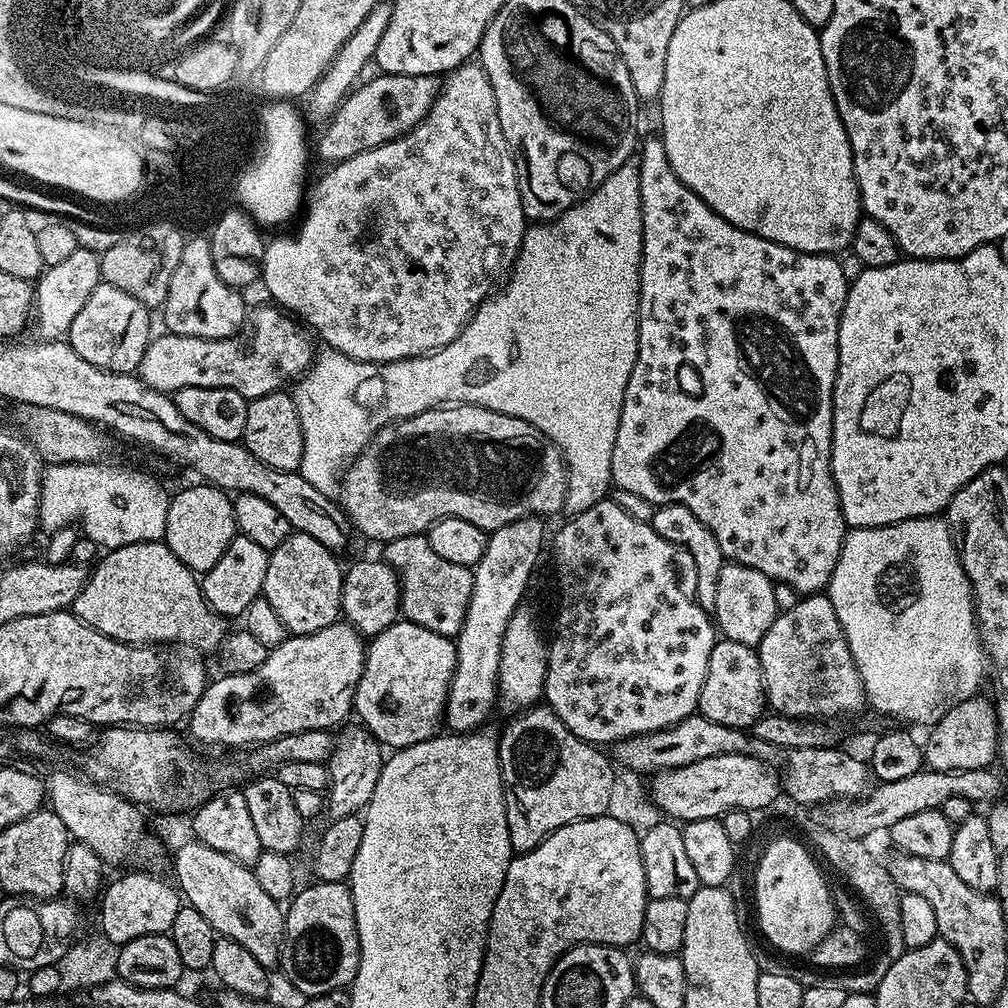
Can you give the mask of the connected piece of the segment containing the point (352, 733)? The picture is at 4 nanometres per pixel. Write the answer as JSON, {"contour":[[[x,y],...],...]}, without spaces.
{"contour":[[[345,727],[345,732],[335,737],[332,756],[326,762],[329,779],[326,789],[326,812],[329,812],[332,820],[363,813],[374,794],[374,786],[382,774],[386,759],[386,752],[380,741],[374,739],[367,728],[355,727]]]}

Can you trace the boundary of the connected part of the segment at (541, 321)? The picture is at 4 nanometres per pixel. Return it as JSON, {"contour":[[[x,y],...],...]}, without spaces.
{"contour":[[[629,162],[614,170],[610,178],[561,216],[533,223],[525,231],[520,253],[506,283],[472,313],[472,319],[454,342],[437,352],[385,364],[362,362],[331,350],[319,353],[312,364],[322,368],[320,376],[326,376],[332,388],[326,390],[328,394],[306,394],[306,402],[294,402],[298,422],[302,422],[302,478],[306,478],[310,486],[322,490],[322,494],[335,497],[348,465],[389,424],[431,408],[480,400],[483,408],[522,418],[549,436],[564,453],[564,465],[568,468],[563,511],[575,514],[590,510],[590,506],[605,499],[609,495],[608,488],[613,487],[614,438],[618,434],[626,382],[638,354],[641,258],[640,169]]]}

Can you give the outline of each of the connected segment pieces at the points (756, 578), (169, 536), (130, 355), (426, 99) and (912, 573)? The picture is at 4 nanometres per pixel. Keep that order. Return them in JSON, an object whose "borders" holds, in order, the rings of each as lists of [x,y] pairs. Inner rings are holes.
{"borders":[[[[725,562],[722,574],[718,574],[718,594],[714,594],[714,606],[710,609],[719,635],[751,648],[759,646],[778,615],[776,591],[777,585],[766,574],[750,566]]],[[[195,483],[169,499],[163,543],[176,555],[178,562],[186,565],[191,572],[203,574],[211,570],[222,554],[226,554],[226,546],[230,546],[238,533],[233,497],[213,484]]],[[[101,282],[94,290],[94,294],[90,294],[90,298],[86,298],[86,306],[82,306],[82,310],[78,310],[78,318],[74,318],[66,340],[78,355],[86,358],[86,362],[90,362],[90,366],[98,366],[107,372],[132,374],[139,369],[142,354],[146,354],[148,342],[154,336],[148,316],[150,316],[149,308],[142,302],[138,302],[138,298],[130,298],[130,294],[126,294],[126,290],[118,290],[118,286],[110,286]]],[[[385,72],[376,74],[373,80],[367,80],[357,83],[338,106],[332,119],[323,125],[324,133],[321,134],[320,141],[314,144],[314,152],[325,160],[325,165],[335,166],[354,158],[354,154],[374,150],[394,138],[405,136],[427,118],[436,103],[437,77]]],[[[921,518],[904,520],[898,526],[886,528],[853,528],[844,537],[844,550],[838,554],[838,566],[830,578],[826,595],[830,603],[836,607],[838,622],[842,622],[842,630],[846,634],[846,642],[852,648],[852,657],[860,671],[860,677],[866,689],[866,700],[869,705],[876,704],[880,712],[893,712],[900,720],[933,719],[932,712],[939,713],[942,706],[951,698],[967,698],[977,695],[980,689],[980,671],[986,668],[986,660],[980,647],[979,631],[974,630],[974,601],[972,585],[966,582],[964,567],[956,554],[956,541],[950,535],[947,519]]]]}

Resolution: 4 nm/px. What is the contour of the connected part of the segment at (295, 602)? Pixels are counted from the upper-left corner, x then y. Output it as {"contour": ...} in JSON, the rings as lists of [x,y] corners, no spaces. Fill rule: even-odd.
{"contour":[[[293,531],[292,535],[282,542],[273,552],[268,554],[268,565],[266,566],[266,582],[264,583],[263,595],[270,606],[282,618],[288,633],[294,636],[305,636],[314,634],[318,630],[326,630],[326,626],[337,623],[341,619],[340,599],[342,598],[342,586],[344,585],[344,572],[342,564],[338,561],[337,553],[330,551],[318,538],[310,538],[310,534],[302,534]]]}

